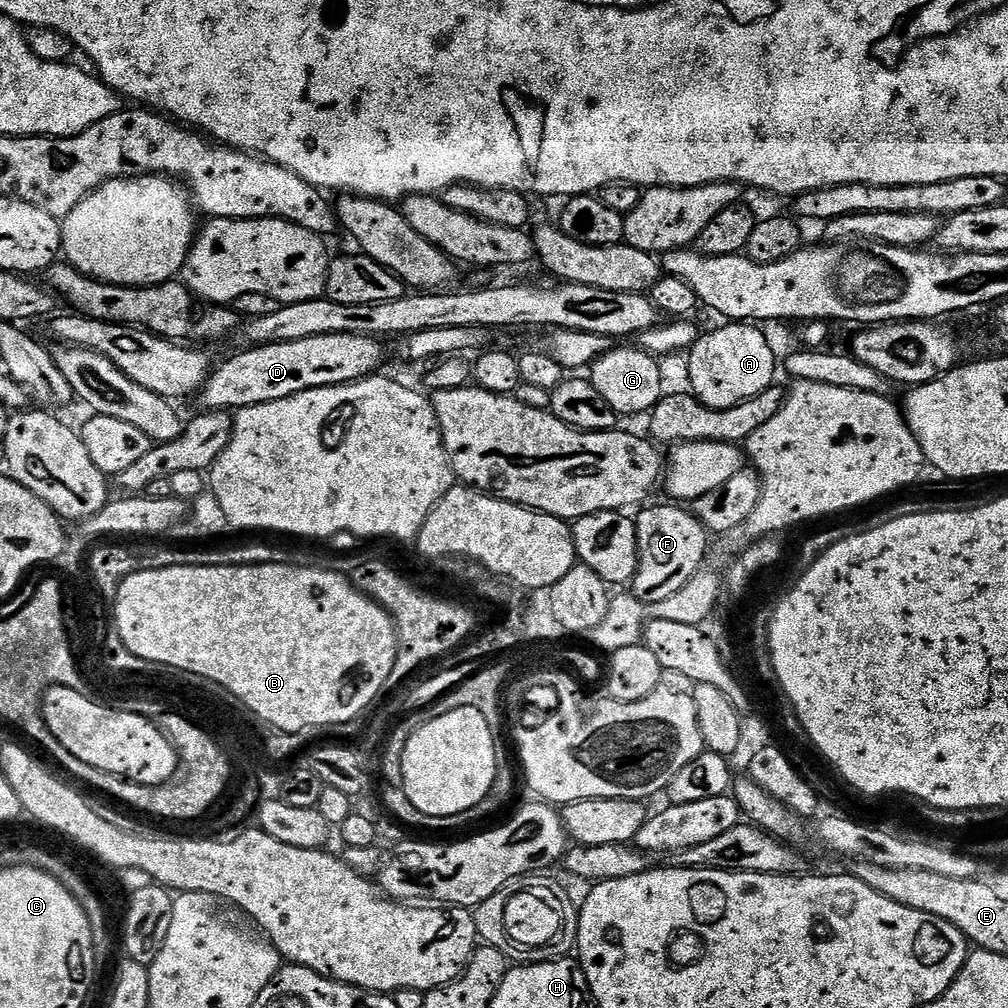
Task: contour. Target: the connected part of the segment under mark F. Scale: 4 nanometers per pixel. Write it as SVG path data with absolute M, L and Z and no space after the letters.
M675 503L656 504L653 508L644 506L639 509L640 516L635 517L636 537L638 538L638 566L630 581L631 595L637 600L649 606L661 604L666 598L678 594L690 578L694 578L697 572L705 567L704 559L708 556L708 540L710 534L698 522L687 507L677 506Z

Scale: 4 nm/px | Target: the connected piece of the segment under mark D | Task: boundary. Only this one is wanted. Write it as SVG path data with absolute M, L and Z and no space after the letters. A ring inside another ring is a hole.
M315 336L306 340L286 344L267 344L251 347L249 350L226 361L220 369L213 371L202 389L203 407L214 412L239 410L255 404L274 402L302 394L315 388L329 388L339 384L353 384L381 371L380 363L384 360L384 348L379 339L370 336Z

